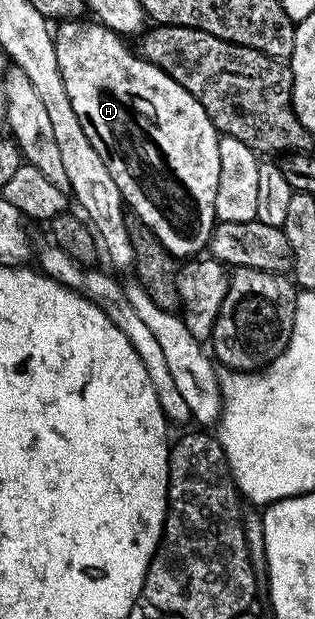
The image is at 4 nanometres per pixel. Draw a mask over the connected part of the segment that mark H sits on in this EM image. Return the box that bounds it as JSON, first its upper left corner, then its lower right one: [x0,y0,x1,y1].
[54,21,221,261]

